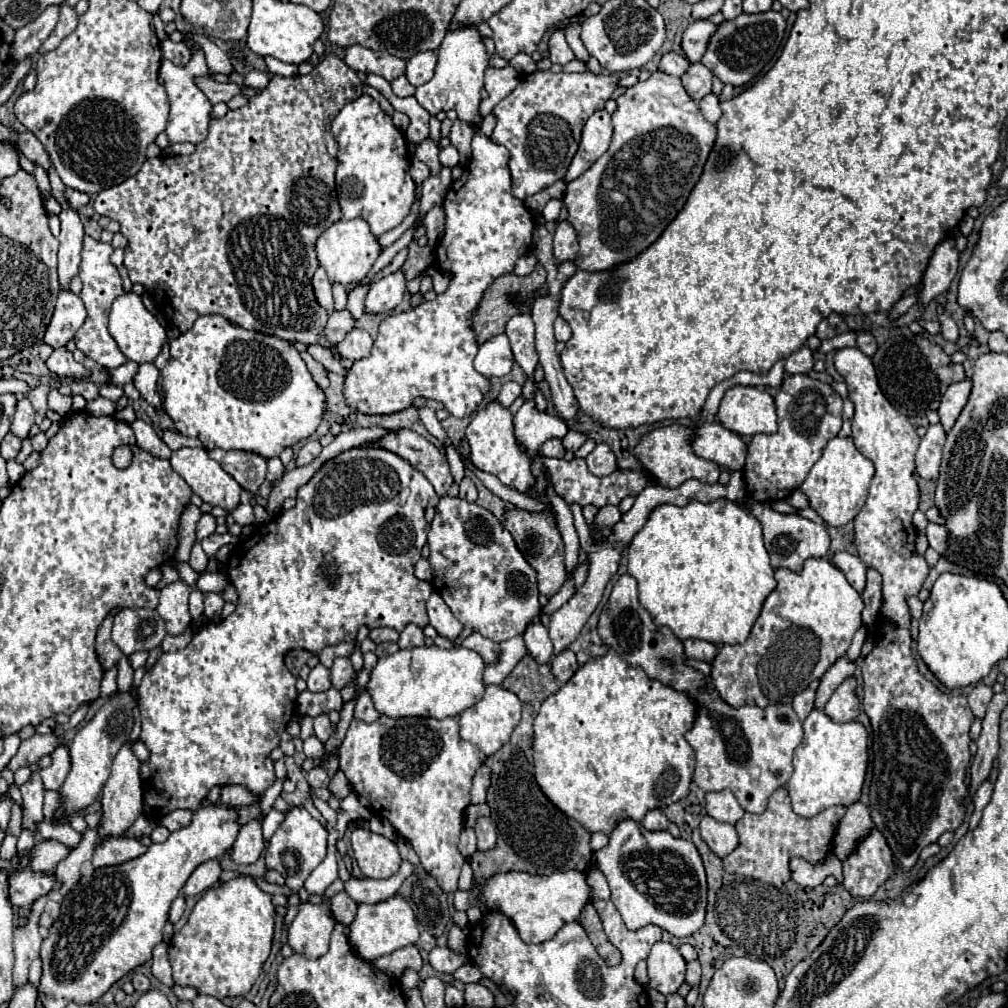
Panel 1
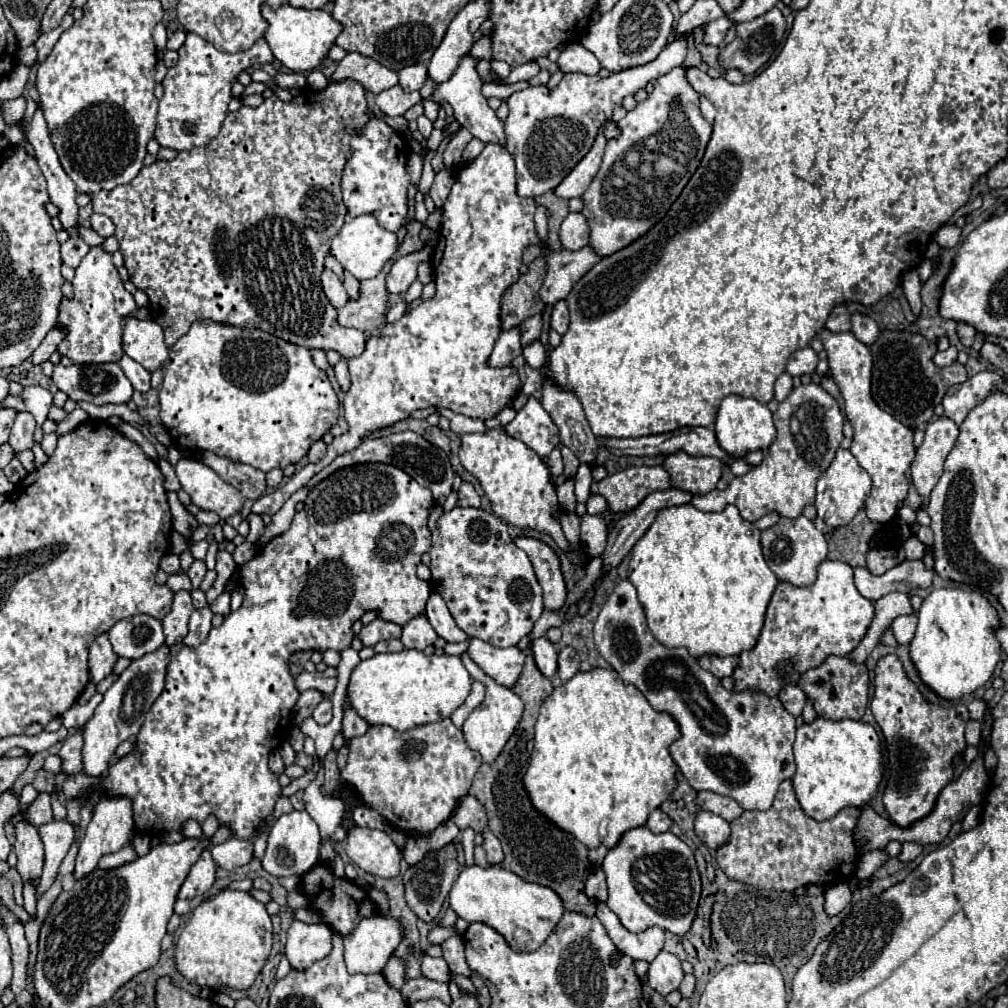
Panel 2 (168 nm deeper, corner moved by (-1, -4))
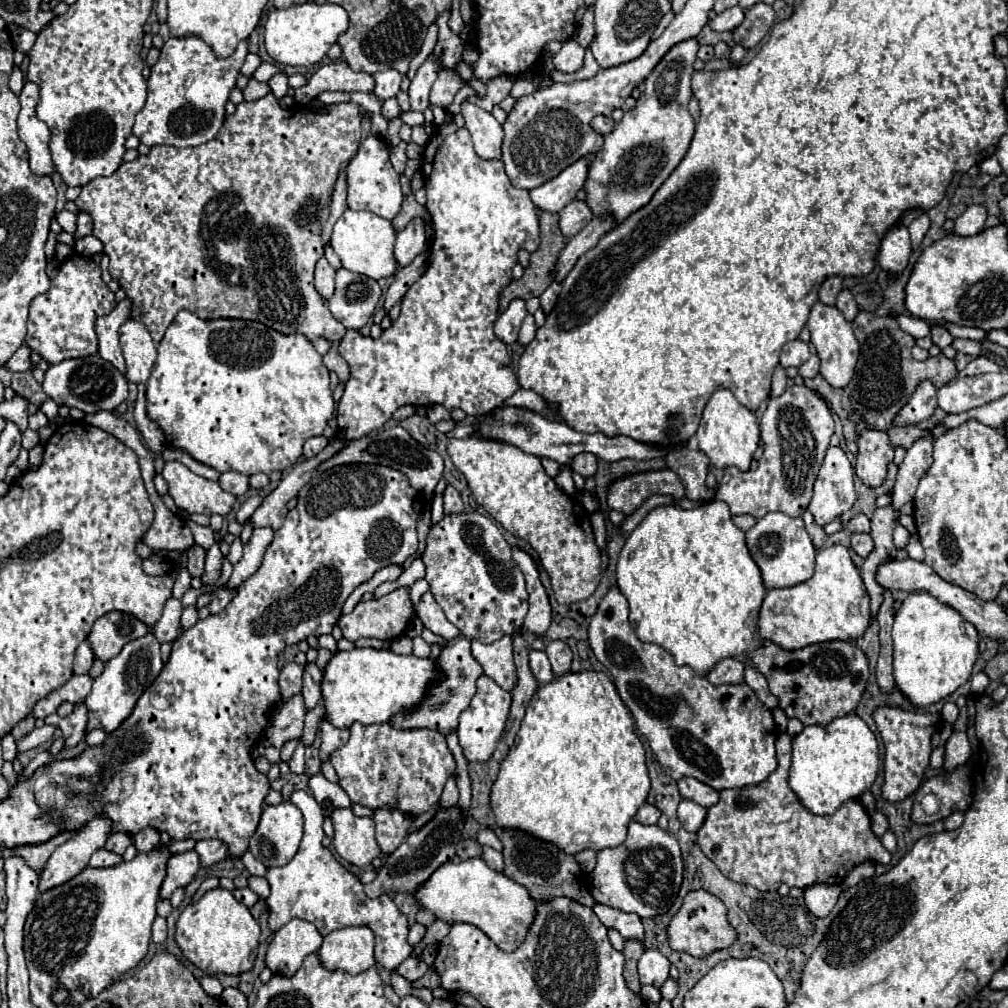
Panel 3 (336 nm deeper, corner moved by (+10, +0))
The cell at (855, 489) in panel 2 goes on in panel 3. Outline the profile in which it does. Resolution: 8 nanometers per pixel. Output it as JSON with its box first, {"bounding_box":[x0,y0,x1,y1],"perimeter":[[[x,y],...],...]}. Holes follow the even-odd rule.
{"bounding_box":[809,446,855,526],"perimeter":[[[829,446],[815,480],[815,494],[811,498],[809,512],[813,514],[815,524],[825,526],[843,512],[851,510],[855,500],[853,466],[841,448]]]}

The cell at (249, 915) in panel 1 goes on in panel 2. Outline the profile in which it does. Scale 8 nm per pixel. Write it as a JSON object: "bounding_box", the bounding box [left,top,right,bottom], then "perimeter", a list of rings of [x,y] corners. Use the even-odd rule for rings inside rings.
{"bounding_box":[176,890,272,992],"perimeter":[[[222,890],[210,900],[204,900],[194,912],[186,928],[182,930],[178,944],[176,944],[176,968],[178,972],[190,982],[198,986],[206,986],[214,992],[220,992],[224,986],[234,988],[234,990],[248,990],[256,976],[260,974],[264,962],[270,956],[272,948],[272,922],[266,912],[266,906],[258,902],[256,898],[250,896],[250,892],[240,892],[240,890]]]}

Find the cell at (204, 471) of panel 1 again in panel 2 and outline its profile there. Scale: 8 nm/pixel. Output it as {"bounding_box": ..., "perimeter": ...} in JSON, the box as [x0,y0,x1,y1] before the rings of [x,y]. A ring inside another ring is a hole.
{"bounding_box":[174,458,244,520],"perimeter":[[[182,458],[174,468],[182,490],[194,500],[196,506],[216,512],[222,520],[240,512],[244,504],[242,494],[234,486],[226,484],[206,464],[202,464],[200,460]]]}

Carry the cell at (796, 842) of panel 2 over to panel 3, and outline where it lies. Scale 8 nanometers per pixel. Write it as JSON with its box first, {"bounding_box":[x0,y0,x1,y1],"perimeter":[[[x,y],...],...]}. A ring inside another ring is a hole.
{"bounding_box":[697,732,891,890],"perimeter":[[[787,732],[779,734],[779,738],[777,738],[777,742],[775,742],[775,752],[777,752],[777,770],[771,772],[769,778],[763,780],[763,782],[757,784],[757,786],[743,786],[743,788],[721,790],[721,792],[719,792],[719,802],[707,808],[707,818],[705,818],[703,826],[697,830],[697,844],[699,844],[699,848],[703,850],[703,854],[705,854],[707,858],[711,858],[711,860],[717,864],[717,868],[719,868],[727,878],[731,878],[733,882],[739,882],[739,884],[755,886],[757,890],[777,890],[779,884],[787,884],[787,886],[795,886],[795,888],[801,888],[801,890],[803,890],[803,888],[809,888],[809,886],[813,886],[813,884],[843,884],[845,876],[847,876],[857,864],[861,864],[861,862],[865,862],[865,860],[875,860],[877,864],[889,864],[891,854],[883,848],[881,840],[873,834],[873,830],[871,830],[871,818],[869,818],[869,814],[865,812],[861,800],[847,800],[847,802],[845,802],[835,814],[831,814],[831,816],[817,816],[817,814],[809,812],[809,810],[799,802],[797,794],[791,790],[791,786],[789,786],[789,782],[787,782],[787,780],[789,780],[789,766],[791,766],[791,736],[789,736]]]}

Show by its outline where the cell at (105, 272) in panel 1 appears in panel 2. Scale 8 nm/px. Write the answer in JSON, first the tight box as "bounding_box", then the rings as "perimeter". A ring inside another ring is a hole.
{"bounding_box":[58,246,136,364],"perimeter":[[[102,246],[90,248],[72,280],[74,300],[62,300],[58,326],[68,328],[68,336],[58,344],[58,352],[74,364],[100,364],[118,362],[122,350],[122,318],[136,310],[134,296],[126,292],[122,278],[112,264],[112,254]]]}

